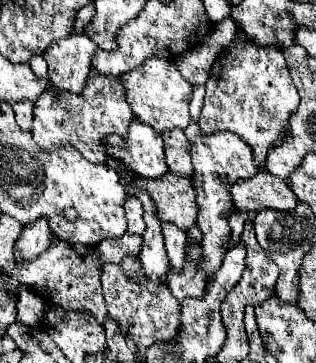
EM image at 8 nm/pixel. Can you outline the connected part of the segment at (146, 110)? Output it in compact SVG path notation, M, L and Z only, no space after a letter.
M150 57L138 69L122 75L120 81L126 91L126 101L130 103L136 119L150 125L158 133L188 127L188 123L190 123L188 103L190 103L190 95L192 95L192 85L182 79L182 75L178 73L178 69L172 61Z

